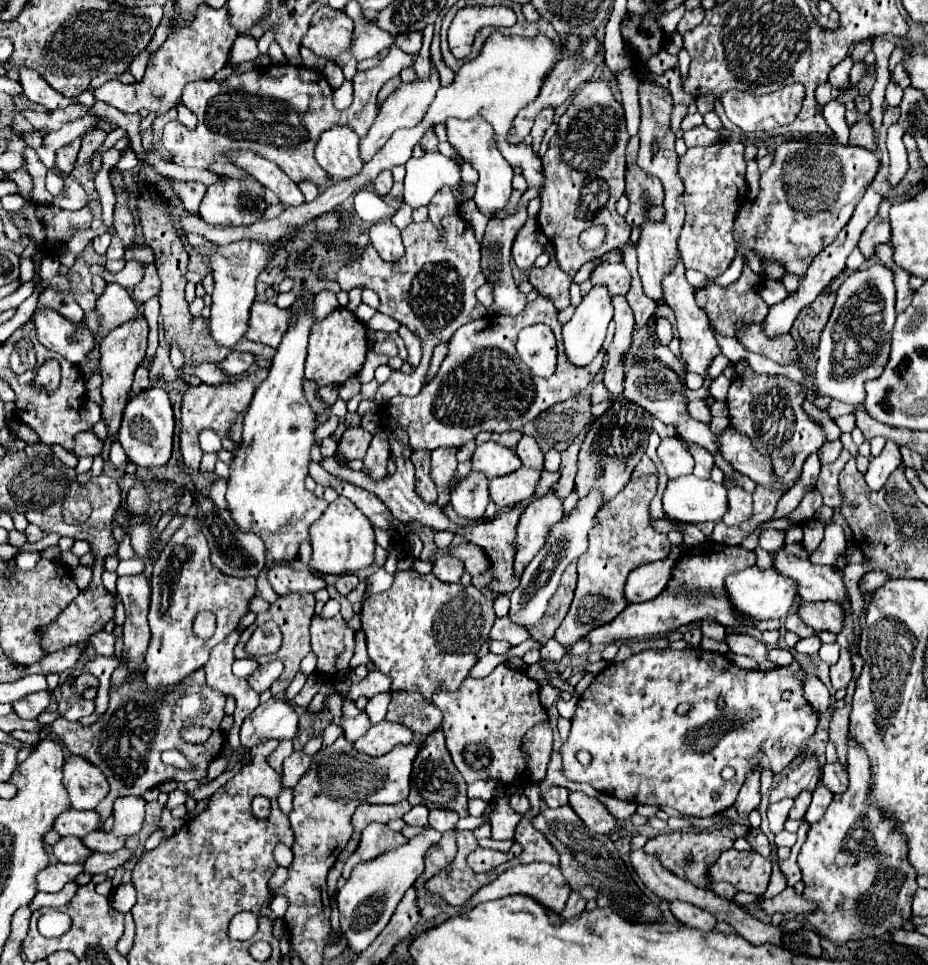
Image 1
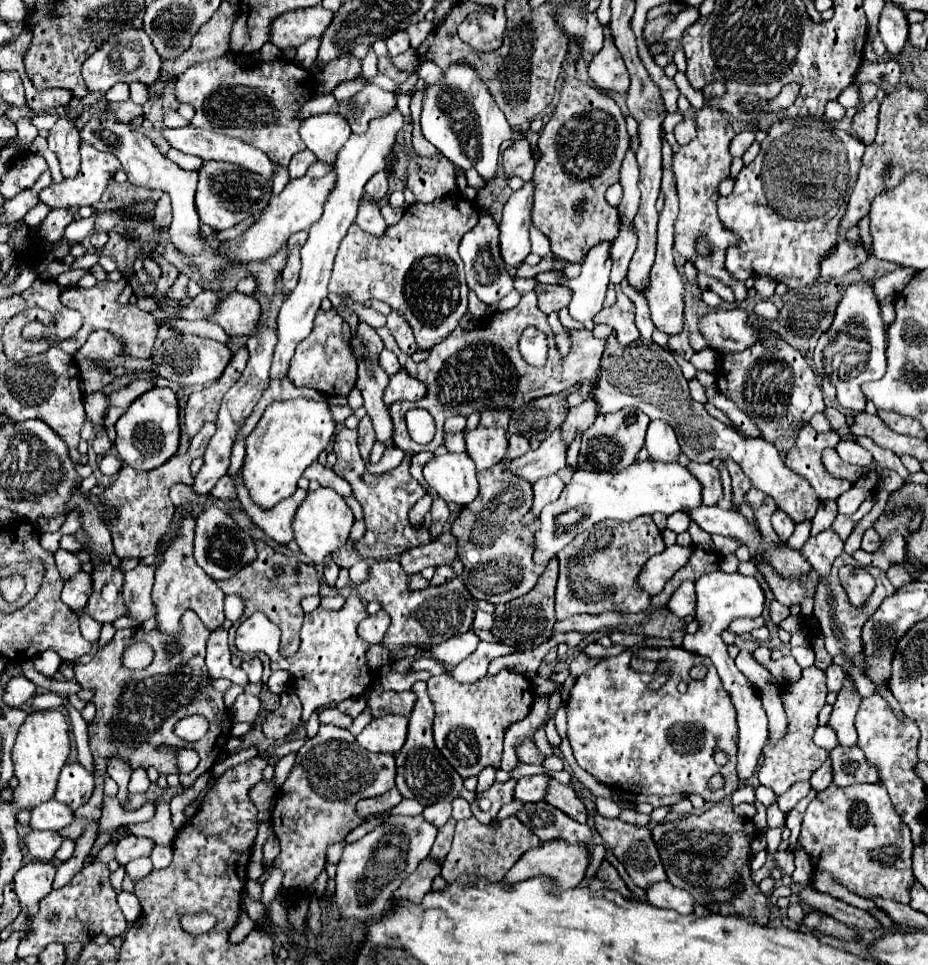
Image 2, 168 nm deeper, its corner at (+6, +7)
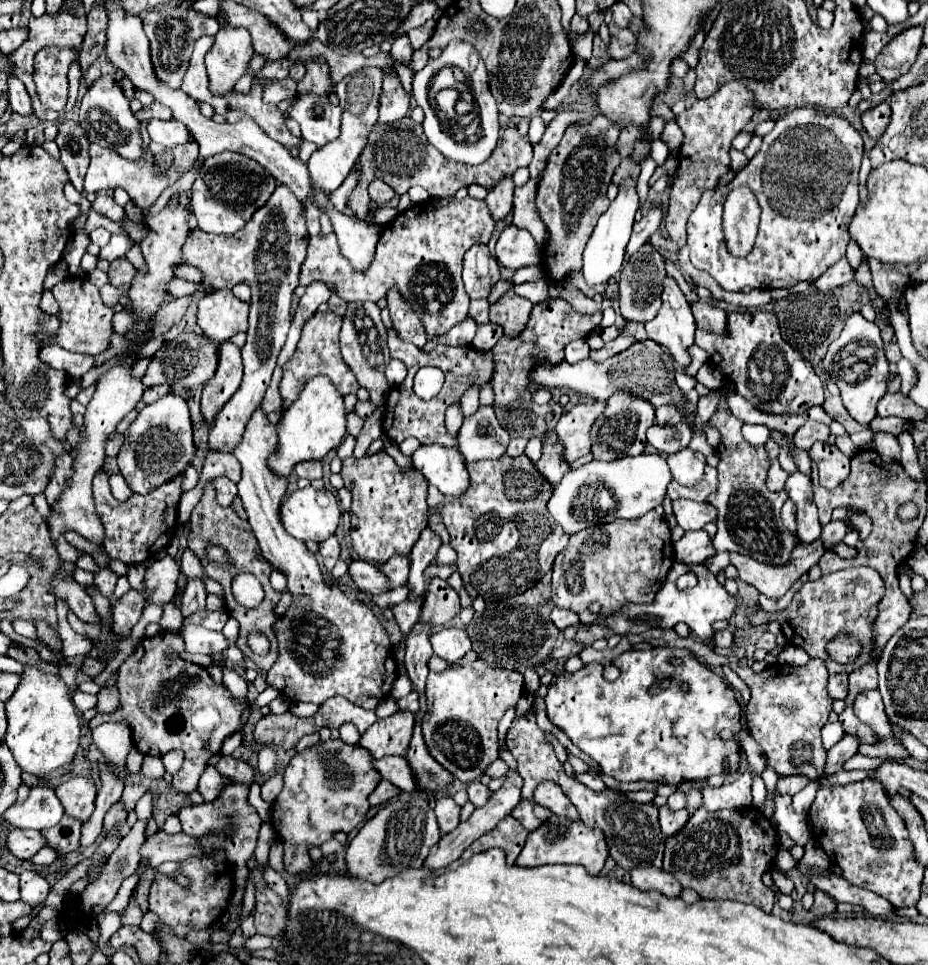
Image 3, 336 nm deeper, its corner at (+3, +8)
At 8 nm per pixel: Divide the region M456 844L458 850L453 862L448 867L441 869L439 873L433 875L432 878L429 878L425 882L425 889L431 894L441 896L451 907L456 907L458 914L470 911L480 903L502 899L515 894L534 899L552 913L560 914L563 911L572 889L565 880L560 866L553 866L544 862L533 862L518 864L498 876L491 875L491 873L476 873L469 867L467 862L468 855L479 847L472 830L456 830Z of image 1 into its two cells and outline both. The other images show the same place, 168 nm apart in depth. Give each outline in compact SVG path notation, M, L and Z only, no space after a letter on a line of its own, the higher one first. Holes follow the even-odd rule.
M456 830L456 844L458 850L453 862L449 864L448 867L441 869L439 873L433 875L432 878L429 878L427 882L425 882L425 889L431 894L441 896L451 907L456 907L458 909L463 908L464 904L468 902L469 897L471 897L473 893L481 889L481 887L492 883L498 876L491 875L491 873L476 873L469 867L467 862L468 855L479 847L478 841L475 840L472 830Z
M533 862L526 864L518 864L516 867L507 869L504 873L501 873L496 877L492 883L489 883L481 889L478 889L468 902L464 904L463 908L458 908L457 913L467 912L476 907L480 903L486 903L487 901L493 901L494 899L502 899L503 897L509 897L511 895L525 895L534 899L541 906L544 906L548 911L560 914L563 911L567 898L572 892L570 885L561 871L560 866L553 866L550 863Z

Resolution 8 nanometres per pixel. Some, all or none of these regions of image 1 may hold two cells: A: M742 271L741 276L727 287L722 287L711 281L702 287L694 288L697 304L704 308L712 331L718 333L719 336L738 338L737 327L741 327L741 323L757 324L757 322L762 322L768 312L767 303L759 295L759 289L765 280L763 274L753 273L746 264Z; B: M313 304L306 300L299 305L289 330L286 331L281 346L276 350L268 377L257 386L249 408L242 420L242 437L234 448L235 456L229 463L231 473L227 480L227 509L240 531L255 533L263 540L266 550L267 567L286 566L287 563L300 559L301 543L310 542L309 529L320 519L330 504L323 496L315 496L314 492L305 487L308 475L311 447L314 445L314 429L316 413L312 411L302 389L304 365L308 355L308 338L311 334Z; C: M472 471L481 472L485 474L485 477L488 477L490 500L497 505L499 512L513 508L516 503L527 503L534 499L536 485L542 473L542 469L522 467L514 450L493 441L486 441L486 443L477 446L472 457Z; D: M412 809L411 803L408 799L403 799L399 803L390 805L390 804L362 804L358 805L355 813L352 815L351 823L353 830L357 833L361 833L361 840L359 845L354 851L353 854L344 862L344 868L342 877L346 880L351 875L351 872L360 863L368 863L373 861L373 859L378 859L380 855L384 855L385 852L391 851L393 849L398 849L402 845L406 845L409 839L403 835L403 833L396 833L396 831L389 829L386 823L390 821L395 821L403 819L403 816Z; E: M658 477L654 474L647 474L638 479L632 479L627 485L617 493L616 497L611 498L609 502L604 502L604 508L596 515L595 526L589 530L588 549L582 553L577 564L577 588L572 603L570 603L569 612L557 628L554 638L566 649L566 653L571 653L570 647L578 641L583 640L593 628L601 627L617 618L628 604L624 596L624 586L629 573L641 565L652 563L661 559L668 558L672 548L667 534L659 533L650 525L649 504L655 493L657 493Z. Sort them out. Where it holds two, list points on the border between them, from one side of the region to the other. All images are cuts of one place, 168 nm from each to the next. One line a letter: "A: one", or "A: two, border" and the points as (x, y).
A: one
B: one
C: two, border (521, 467), (513, 472), (493, 476), (489, 479)
D: two, border (385, 824), (374, 821), (360, 832)
E: one

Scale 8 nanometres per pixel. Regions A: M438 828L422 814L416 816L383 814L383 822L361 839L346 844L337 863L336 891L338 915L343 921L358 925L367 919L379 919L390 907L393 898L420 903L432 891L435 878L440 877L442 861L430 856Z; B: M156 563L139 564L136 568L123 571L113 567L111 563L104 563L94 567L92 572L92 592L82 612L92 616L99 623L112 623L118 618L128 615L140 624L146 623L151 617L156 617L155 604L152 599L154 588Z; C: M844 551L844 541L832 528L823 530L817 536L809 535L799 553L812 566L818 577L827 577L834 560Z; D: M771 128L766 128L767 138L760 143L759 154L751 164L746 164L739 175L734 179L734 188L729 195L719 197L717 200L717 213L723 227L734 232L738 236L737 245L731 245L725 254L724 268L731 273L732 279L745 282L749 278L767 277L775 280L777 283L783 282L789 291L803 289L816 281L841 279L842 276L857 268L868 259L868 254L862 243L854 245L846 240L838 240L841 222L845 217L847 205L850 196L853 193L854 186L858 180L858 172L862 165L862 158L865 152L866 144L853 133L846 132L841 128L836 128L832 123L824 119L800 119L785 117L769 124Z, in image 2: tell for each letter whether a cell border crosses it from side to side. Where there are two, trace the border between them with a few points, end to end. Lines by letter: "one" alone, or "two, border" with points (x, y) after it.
A: two, border (429, 856), (424, 858), (401, 882), (393, 892), (394, 897)
B: two, border (124, 571), (121, 594), (128, 614)
C: one
D: two, border (838, 240), (833, 249), (820, 262), (819, 277), (821, 279)

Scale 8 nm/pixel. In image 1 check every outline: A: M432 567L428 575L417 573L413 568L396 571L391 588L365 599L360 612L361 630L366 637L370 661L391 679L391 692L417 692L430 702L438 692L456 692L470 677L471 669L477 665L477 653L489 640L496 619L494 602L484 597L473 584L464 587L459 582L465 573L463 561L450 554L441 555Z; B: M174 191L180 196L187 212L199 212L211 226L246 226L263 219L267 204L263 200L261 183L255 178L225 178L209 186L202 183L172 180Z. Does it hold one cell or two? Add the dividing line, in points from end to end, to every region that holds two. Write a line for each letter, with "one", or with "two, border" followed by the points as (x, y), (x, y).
A: two, border (432, 571), (443, 581), (458, 582)
B: two, border (206, 186), (197, 208), (198, 211)

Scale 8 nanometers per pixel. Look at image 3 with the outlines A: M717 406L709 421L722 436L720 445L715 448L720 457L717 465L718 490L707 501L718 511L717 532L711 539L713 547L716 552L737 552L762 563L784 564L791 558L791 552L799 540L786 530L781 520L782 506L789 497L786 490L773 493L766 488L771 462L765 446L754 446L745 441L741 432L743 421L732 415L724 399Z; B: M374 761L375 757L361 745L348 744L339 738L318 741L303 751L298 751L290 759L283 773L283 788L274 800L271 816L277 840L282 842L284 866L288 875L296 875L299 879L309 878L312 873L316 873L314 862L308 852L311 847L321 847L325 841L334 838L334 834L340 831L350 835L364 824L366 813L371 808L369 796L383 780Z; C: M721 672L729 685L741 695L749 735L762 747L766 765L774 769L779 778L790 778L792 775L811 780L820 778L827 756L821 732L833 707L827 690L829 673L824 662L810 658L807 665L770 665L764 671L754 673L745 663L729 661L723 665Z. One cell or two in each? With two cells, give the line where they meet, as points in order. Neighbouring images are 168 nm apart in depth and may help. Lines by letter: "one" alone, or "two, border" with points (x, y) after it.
A: one
B: one
C: two, border (727, 665), (748, 688), (749, 699), (745, 707)

